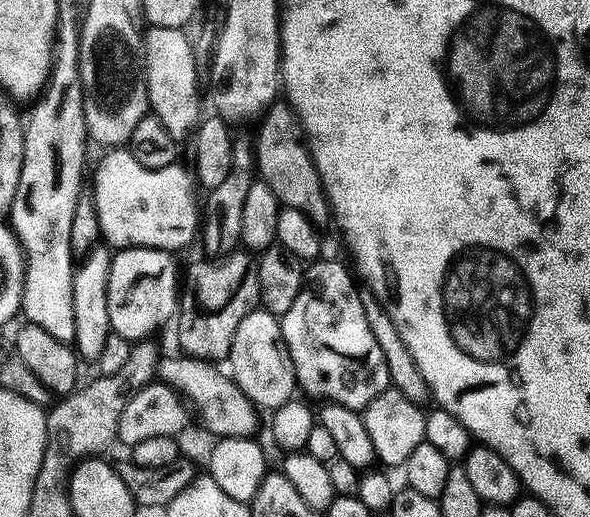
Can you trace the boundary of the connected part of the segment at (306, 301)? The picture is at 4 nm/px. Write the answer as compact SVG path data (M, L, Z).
M315 260L306 269L303 289L301 294L297 294L297 302L293 302L293 306L289 306L289 310L281 318L281 327L283 341L287 343L295 367L298 387L302 391L304 388L311 396L325 396L323 398L326 401L362 410L369 402L373 402L373 398L377 398L377 394L388 388L391 379L385 366L385 354L381 354L381 346L377 346L369 330L369 322L365 322L365 310L359 297L360 289L355 288L356 277L352 276L343 269L339 260Z

